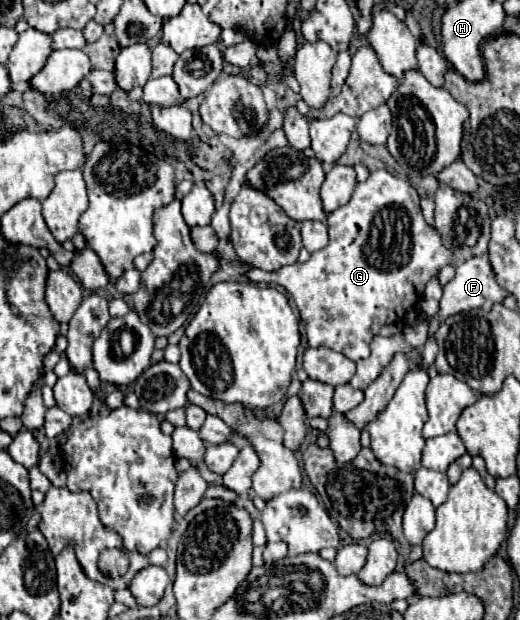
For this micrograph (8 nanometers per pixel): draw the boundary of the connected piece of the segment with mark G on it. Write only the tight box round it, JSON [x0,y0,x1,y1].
[244,169,450,389]

